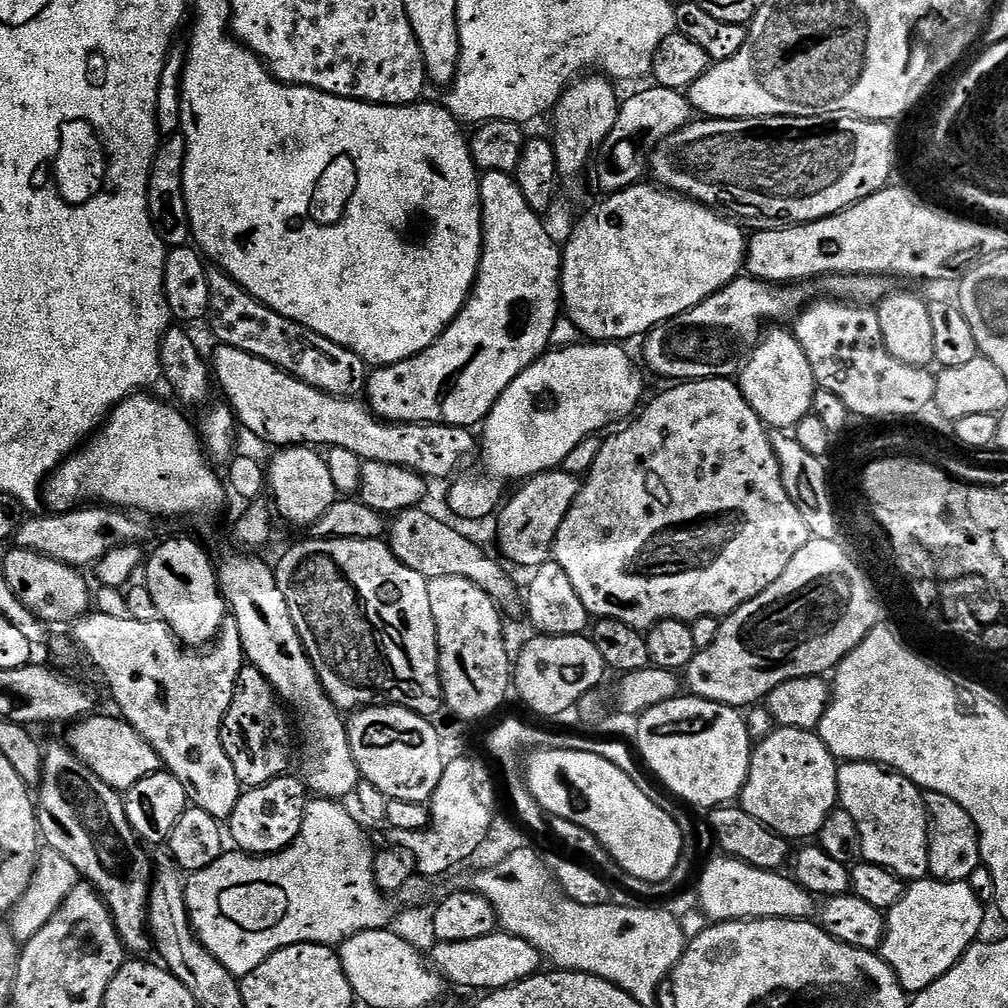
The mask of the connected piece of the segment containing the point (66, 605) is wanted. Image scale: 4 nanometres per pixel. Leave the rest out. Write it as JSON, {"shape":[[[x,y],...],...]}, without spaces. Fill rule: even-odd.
{"shape":[[[13,547],[11,551],[2,556],[2,562],[6,566],[6,582],[22,606],[26,606],[26,610],[30,610],[48,626],[68,626],[88,615],[94,604],[94,592],[91,587],[88,589],[88,584],[84,581],[85,573],[81,569],[72,568],[54,558],[39,556],[34,550]]]}

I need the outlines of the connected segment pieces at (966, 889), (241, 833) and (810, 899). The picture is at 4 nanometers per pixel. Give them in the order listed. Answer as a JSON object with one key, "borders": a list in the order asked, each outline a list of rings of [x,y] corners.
{"borders":[[[[925,878],[909,883],[903,898],[887,909],[884,941],[878,955],[894,970],[898,982],[909,994],[926,990],[949,972],[977,943],[984,924],[985,905],[967,882],[946,882]]],[[[299,775],[276,776],[257,788],[241,791],[234,810],[226,821],[226,832],[237,849],[250,856],[269,856],[289,848],[302,830],[304,811],[310,803],[310,793]]],[[[727,854],[717,855],[717,860],[712,860],[704,868],[704,873],[700,876],[700,908],[709,917],[712,922],[723,922],[725,920],[807,920],[815,917],[818,912],[818,900],[811,892],[804,889],[799,882],[791,875],[785,874],[780,870],[773,870],[771,868],[756,868],[753,864],[747,864],[745,860],[738,860],[734,856]]]]}

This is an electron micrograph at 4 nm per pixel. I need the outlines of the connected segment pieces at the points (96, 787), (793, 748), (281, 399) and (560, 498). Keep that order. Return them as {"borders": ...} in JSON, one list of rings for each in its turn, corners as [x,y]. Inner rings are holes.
{"borders":[[[[63,743],[52,744],[43,749],[44,755],[44,769],[40,775],[38,781],[38,789],[40,788],[40,796],[38,792],[38,819],[40,821],[40,835],[43,843],[47,845],[49,849],[58,854],[62,854],[62,858],[66,858],[66,862],[70,862],[76,868],[77,873],[87,883],[91,884],[96,889],[96,893],[103,900],[104,905],[108,908],[108,913],[112,915],[112,922],[116,927],[117,938],[124,944],[125,953],[128,954],[148,954],[153,951],[152,938],[148,934],[148,890],[150,887],[150,879],[152,872],[148,870],[146,864],[146,856],[143,852],[145,849],[142,847],[141,841],[138,839],[135,830],[128,825],[128,819],[126,818],[126,810],[124,809],[124,802],[121,793],[117,789],[106,786],[106,782],[102,782],[102,778],[98,778],[98,774],[94,774],[92,770],[86,767],[81,760],[72,753],[72,749],[65,746]]],[[[777,727],[752,749],[750,774],[746,778],[746,786],[738,797],[739,807],[789,841],[804,840],[807,836],[815,837],[819,833],[822,822],[826,822],[828,815],[838,806],[837,767],[836,757],[815,731]]],[[[217,343],[216,349],[210,352],[210,367],[215,383],[224,391],[223,399],[229,408],[236,413],[239,427],[244,428],[252,436],[265,440],[268,444],[276,444],[277,449],[293,446],[321,446],[325,449],[341,448],[350,450],[350,454],[358,454],[361,462],[386,462],[390,466],[402,466],[414,470],[420,476],[451,477],[451,472],[471,454],[477,451],[478,440],[467,428],[455,428],[449,424],[389,424],[372,413],[367,403],[347,396],[331,396],[298,378],[289,372],[283,372],[278,366],[258,358],[241,348]]],[[[563,470],[540,472],[531,480],[523,481],[517,487],[520,489],[513,494],[512,501],[499,509],[498,545],[518,567],[535,570],[553,559],[552,547],[556,541],[558,526],[562,526],[570,506],[580,493],[580,485],[581,481],[577,477]]]]}

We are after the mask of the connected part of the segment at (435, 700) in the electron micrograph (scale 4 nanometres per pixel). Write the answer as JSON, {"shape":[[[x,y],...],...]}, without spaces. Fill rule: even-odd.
{"shape":[[[309,538],[304,540],[301,544],[296,544],[284,557],[280,560],[280,565],[275,565],[276,581],[282,590],[282,594],[286,598],[286,606],[290,606],[290,618],[294,622],[294,630],[298,630],[298,638],[304,647],[304,653],[310,658],[310,662],[314,666],[314,670],[318,674],[318,678],[322,682],[322,686],[326,690],[326,694],[331,700],[336,703],[337,708],[341,710],[359,710],[362,708],[371,708],[373,706],[383,706],[386,704],[393,704],[399,708],[405,708],[411,712],[417,712],[418,715],[425,718],[435,717],[436,711],[441,711],[442,701],[444,699],[444,691],[440,688],[440,659],[438,658],[438,642],[436,641],[436,627],[434,626],[434,614],[430,614],[430,594],[428,593],[428,581],[424,579],[422,574],[418,574],[414,570],[410,570],[410,566],[406,566],[398,557],[393,554],[392,549],[388,547],[383,539],[379,540],[317,540]]]}

